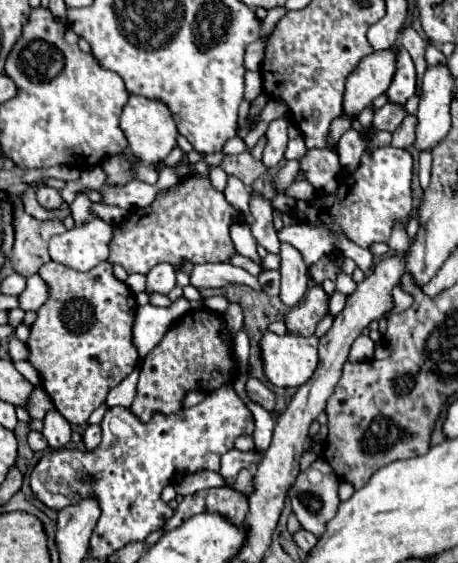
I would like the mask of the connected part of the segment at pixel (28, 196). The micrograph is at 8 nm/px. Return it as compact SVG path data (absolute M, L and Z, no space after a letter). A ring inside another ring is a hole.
M32 184L24 193L22 193L22 203L24 203L24 211L28 215L32 215L34 219L64 219L64 211L48 211L44 207L38 205L36 198L37 185Z

